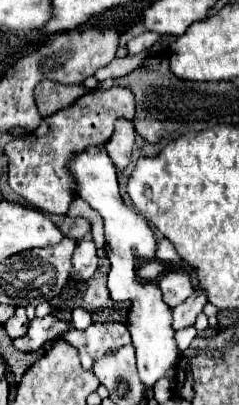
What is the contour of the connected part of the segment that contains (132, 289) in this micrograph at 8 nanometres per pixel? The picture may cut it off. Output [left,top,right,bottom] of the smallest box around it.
[71,147,179,387]

